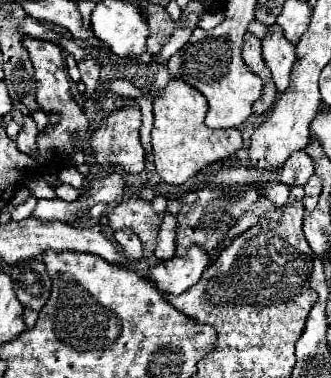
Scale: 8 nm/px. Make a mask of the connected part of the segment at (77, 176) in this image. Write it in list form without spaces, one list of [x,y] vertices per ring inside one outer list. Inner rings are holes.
[[[73,166],[63,167],[58,174],[58,179],[76,189],[82,189],[83,176]]]

